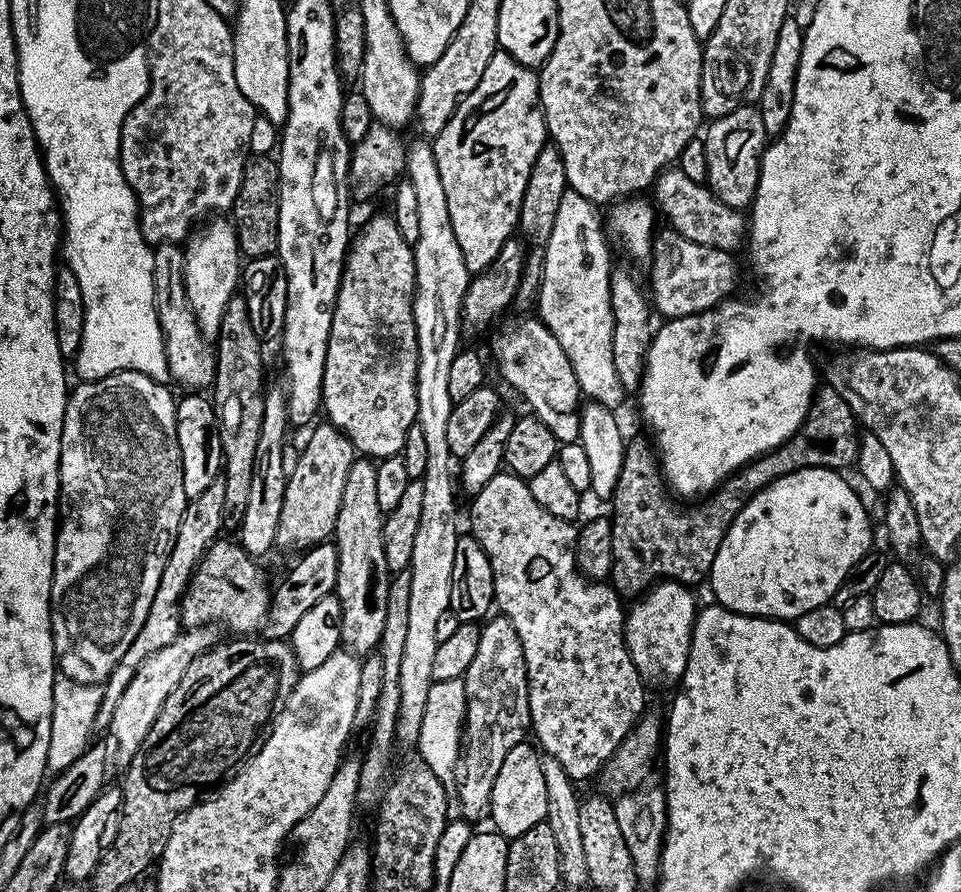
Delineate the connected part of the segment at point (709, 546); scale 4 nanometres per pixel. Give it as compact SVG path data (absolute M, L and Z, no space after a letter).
M831 386L821 387L813 399L807 420L795 436L773 452L739 468L707 498L689 503L692 504L689 508L684 505L687 503L677 502L670 495L653 441L647 435L636 436L633 440L631 437L624 445L622 470L610 501L614 542L612 587L621 597L636 598L659 581L676 581L687 586L695 586L699 580L707 581L714 566L714 554L718 554L726 530L734 518L738 518L745 502L770 486L770 482L798 470L851 469L856 463L860 434L856 415L850 406L846 406L842 394Z

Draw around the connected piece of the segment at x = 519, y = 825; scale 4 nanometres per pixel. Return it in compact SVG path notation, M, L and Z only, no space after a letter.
M528 742L514 746L514 750L506 754L502 767L498 770L498 778L494 778L490 805L491 827L501 836L511 838L526 834L530 826L538 826L547 821L546 782L542 779L540 758L541 753Z

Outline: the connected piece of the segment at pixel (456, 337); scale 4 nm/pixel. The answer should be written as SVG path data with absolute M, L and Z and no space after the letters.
M420 138L416 145L406 152L406 179L414 186L414 195L418 202L418 242L412 249L414 266L416 267L416 297L412 299L414 310L414 326L418 338L418 378L416 393L418 394L418 410L416 423L422 426L422 434L426 441L426 470L422 477L422 518L418 518L418 534L414 534L414 554L408 568L411 575L410 611L407 615L407 637L402 654L402 674L398 678L398 686L402 690L402 698L398 702L398 722L396 723L396 743L402 749L415 749L420 743L422 718L426 714L426 698L433 686L434 654L438 651L438 618L448 611L450 602L450 578L454 574L454 550L456 549L456 496L458 488L454 483L454 457L450 454L450 446L446 443L446 426L450 422L450 410L453 403L450 398L450 365L453 364L456 353L461 351L460 332L462 333L462 313L464 310L464 295L468 289L470 273L466 270L466 262L462 258L462 246L458 246L458 238L454 238L454 226L450 226L450 209L446 206L446 194L442 190L442 178L438 178L438 162L434 162L431 143Z

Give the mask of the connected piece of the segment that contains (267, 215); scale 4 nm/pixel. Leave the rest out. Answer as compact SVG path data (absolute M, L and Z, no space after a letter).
M253 155L245 163L236 200L230 209L230 220L236 229L236 240L245 257L271 256L278 246L278 202L280 201L280 165L271 155Z

